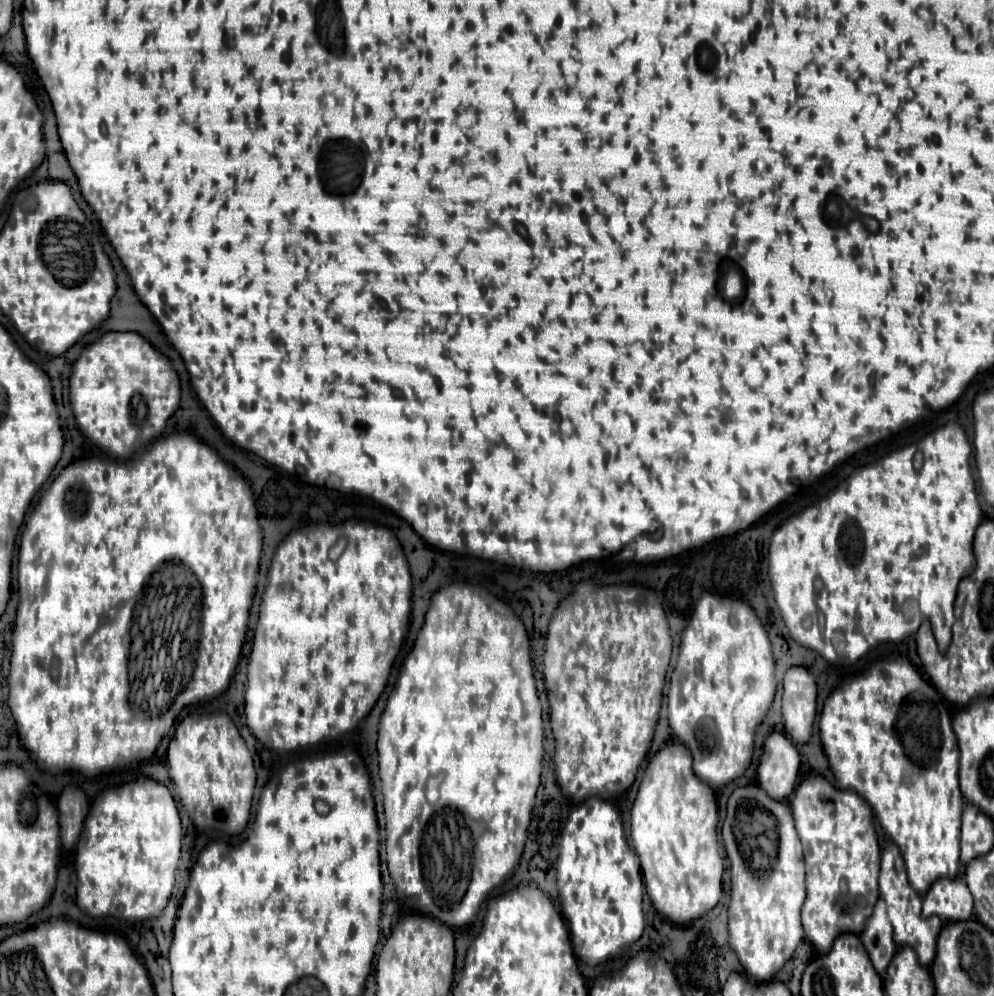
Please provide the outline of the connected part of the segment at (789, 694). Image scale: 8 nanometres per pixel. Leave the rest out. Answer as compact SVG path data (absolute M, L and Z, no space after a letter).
M791 666L783 678L783 722L793 742L807 742L817 708L817 684L805 666Z

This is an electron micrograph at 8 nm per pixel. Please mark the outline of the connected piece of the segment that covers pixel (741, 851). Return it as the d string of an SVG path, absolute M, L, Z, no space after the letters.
M759 784L737 786L727 802L727 818L721 830L727 858L731 862L731 902L729 902L729 946L737 952L745 972L757 980L771 980L793 956L805 932L801 926L801 906L805 900L805 862L795 832L791 808L785 800L773 800Z

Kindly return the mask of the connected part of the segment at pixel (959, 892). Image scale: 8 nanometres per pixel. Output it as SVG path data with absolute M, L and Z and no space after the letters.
M963 876L939 878L923 896L923 916L937 914L943 922L973 916L973 896Z

